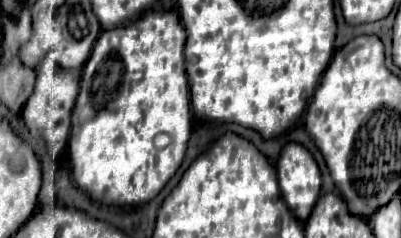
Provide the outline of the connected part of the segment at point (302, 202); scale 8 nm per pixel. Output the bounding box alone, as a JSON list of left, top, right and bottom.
[277,144,321,222]

